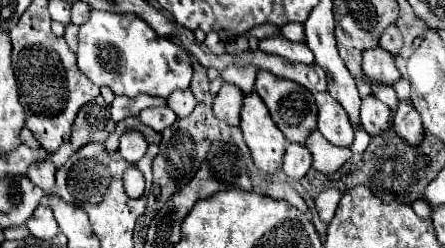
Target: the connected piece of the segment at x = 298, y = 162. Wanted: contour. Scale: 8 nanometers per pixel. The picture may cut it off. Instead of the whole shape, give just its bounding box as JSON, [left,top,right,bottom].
[283,143,311,181]

